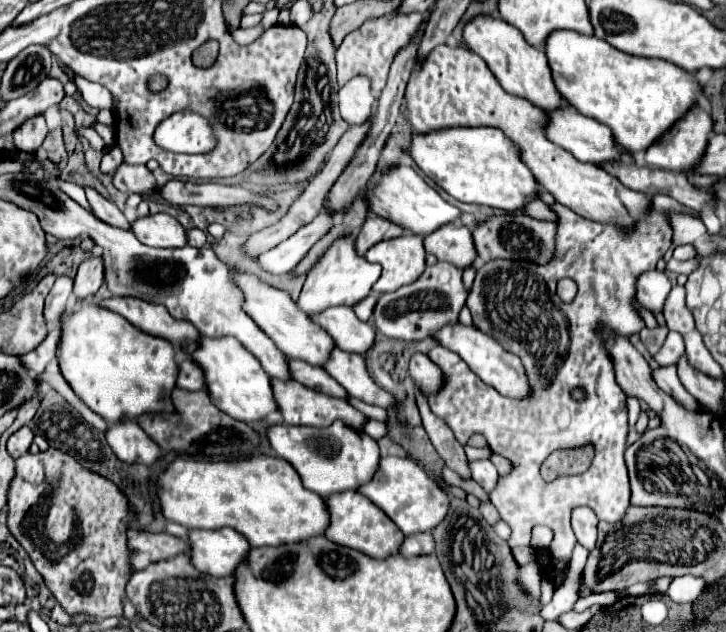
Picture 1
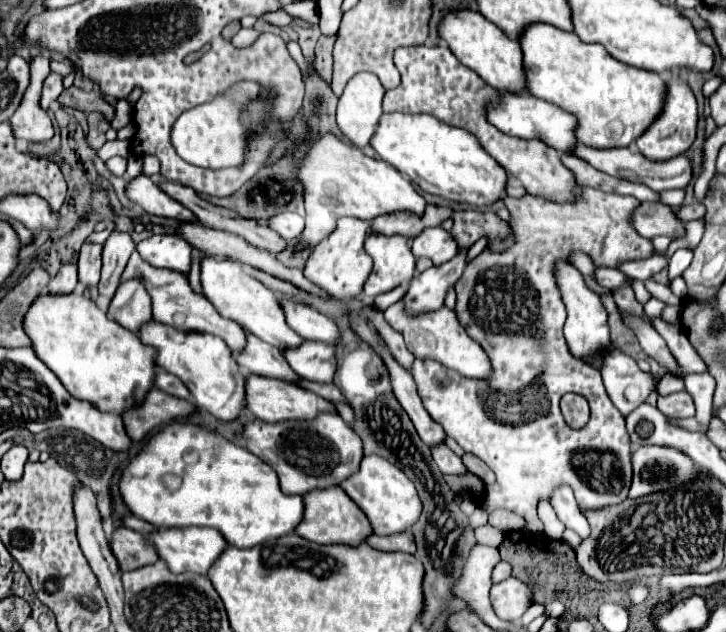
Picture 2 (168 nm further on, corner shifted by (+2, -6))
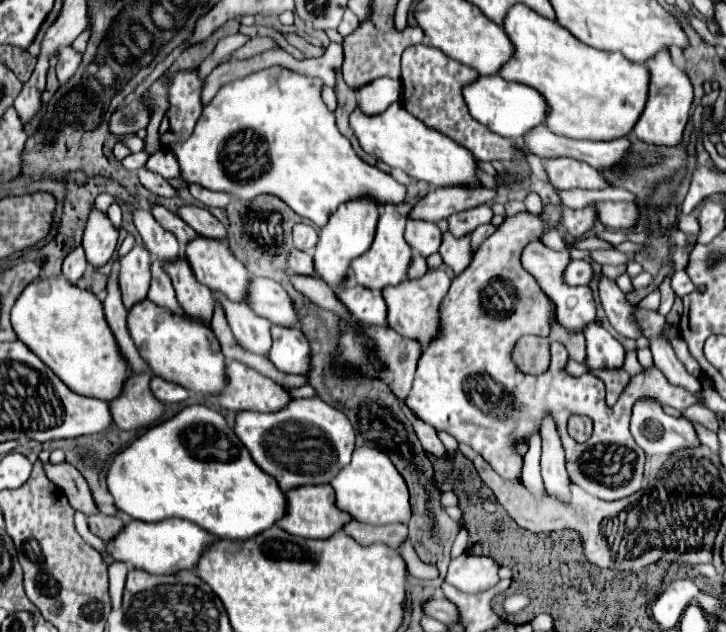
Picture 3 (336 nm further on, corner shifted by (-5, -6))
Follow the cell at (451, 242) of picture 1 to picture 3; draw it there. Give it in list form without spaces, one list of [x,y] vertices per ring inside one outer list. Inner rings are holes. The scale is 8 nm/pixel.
[[[408,220],[406,222],[406,242],[412,246],[414,252],[420,256],[430,256],[440,250],[442,244],[442,230],[436,224],[420,222],[420,220]]]

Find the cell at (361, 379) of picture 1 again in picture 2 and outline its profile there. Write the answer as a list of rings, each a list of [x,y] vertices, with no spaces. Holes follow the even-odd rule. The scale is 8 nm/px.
[[[305,340],[297,350],[283,350],[291,370],[307,380],[331,382],[335,374],[335,354],[325,342]]]

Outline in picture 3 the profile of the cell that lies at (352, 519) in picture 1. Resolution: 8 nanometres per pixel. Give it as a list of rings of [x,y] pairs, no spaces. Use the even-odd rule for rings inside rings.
[[[328,484],[326,486],[300,486],[300,490],[292,490],[292,494],[286,494],[286,498],[288,498],[288,518],[284,518],[284,522],[278,522],[278,526],[290,532],[292,536],[326,540],[338,530],[342,530],[348,522],[354,520],[348,512],[336,506],[336,494],[332,486]]]

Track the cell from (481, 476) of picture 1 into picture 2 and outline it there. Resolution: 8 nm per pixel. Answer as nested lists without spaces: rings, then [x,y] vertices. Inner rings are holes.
[[[443,442],[431,446],[431,456],[443,474],[465,474],[467,472],[461,458],[455,456]]]

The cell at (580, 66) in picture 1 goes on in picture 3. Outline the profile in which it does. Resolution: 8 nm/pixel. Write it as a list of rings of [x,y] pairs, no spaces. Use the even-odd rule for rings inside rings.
[[[512,6],[504,30],[516,46],[516,54],[502,66],[500,76],[532,86],[546,96],[550,106],[546,124],[554,134],[574,140],[616,140],[634,130],[648,102],[650,72],[644,64],[628,62],[616,52],[590,48],[554,20],[526,6]]]

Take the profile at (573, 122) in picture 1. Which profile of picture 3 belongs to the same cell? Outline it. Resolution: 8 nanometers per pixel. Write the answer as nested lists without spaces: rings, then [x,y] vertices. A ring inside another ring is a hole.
[[[480,76],[476,82],[464,88],[464,100],[468,104],[472,118],[488,126],[492,132],[512,138],[512,140],[520,140],[530,130],[544,124],[550,112],[546,98],[538,90],[518,84],[518,82],[508,82],[500,76]]]

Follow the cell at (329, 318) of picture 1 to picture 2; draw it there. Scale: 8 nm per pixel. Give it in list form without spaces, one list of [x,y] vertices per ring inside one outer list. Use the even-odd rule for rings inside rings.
[[[279,298],[281,308],[285,310],[287,326],[297,332],[305,340],[321,340],[321,342],[335,342],[339,340],[339,330],[325,314],[297,302],[293,298]]]

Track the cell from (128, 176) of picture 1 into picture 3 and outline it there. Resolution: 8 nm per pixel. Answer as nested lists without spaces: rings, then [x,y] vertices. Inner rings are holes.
[[[180,206],[178,212],[176,212],[186,224],[190,224],[198,234],[202,236],[208,236],[208,238],[218,238],[218,240],[224,240],[226,238],[226,230],[224,226],[204,208],[198,208],[198,206]]]

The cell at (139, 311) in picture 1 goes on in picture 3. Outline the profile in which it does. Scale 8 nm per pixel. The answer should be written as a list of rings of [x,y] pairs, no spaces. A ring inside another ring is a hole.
[[[136,244],[122,260],[118,282],[122,290],[122,302],[126,310],[146,300],[150,288],[150,254],[142,244]]]

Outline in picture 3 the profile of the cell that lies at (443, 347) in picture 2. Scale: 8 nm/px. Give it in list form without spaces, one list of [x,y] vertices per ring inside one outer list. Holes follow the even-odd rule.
[[[430,270],[420,280],[404,280],[400,286],[388,286],[388,290],[382,290],[388,304],[388,326],[400,336],[416,340],[424,350],[440,332],[440,302],[448,292],[450,282],[452,280],[446,272]]]

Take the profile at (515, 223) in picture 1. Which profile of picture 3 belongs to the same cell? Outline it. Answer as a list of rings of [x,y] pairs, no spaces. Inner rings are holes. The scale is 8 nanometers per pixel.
[[[482,204],[482,206],[476,206],[472,210],[464,210],[462,214],[452,214],[452,218],[448,218],[450,222],[450,232],[456,236],[456,238],[462,238],[462,236],[468,236],[472,234],[478,226],[482,224],[490,224],[490,218],[494,216],[492,208]]]

